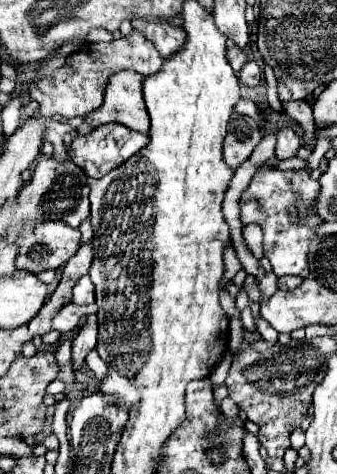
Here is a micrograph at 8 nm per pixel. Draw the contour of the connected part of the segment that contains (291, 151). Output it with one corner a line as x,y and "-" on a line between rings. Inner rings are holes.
279,128
277,150
275,150
277,160
287,160
287,158
297,156
299,148
301,148
301,138
297,138
297,134
291,128

